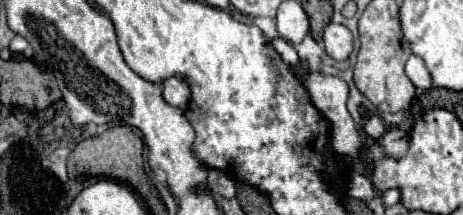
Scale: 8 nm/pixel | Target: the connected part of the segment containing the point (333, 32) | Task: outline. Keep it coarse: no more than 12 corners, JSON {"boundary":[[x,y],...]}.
{"boundary":[[343,24],[323,30],[325,50],[333,60],[347,60],[353,36]]}

